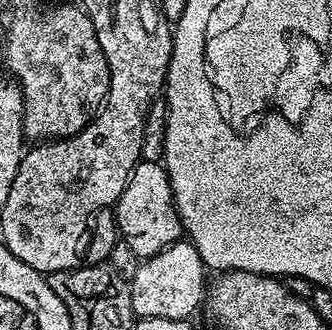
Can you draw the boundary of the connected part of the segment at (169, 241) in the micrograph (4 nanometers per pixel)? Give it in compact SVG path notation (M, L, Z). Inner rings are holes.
M138 161L135 171L131 171L131 179L127 179L127 187L123 187L123 195L119 195L115 216L120 240L127 242L140 259L153 257L182 240L181 220L177 214L169 176L162 162Z

